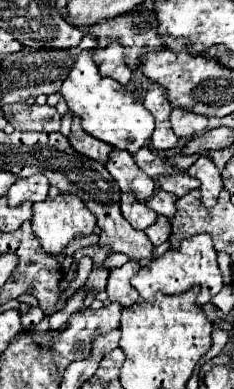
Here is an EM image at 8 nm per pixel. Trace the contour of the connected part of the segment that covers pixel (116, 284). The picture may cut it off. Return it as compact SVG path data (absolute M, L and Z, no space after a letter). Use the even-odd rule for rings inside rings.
M128 261L128 263L124 263L122 267L112 269L112 271L110 271L110 277L108 277L108 285L106 285L108 299L120 303L122 307L134 305L140 295L138 295L138 291L130 285L130 279L132 279L138 271L140 271L140 263L136 263L136 261Z

